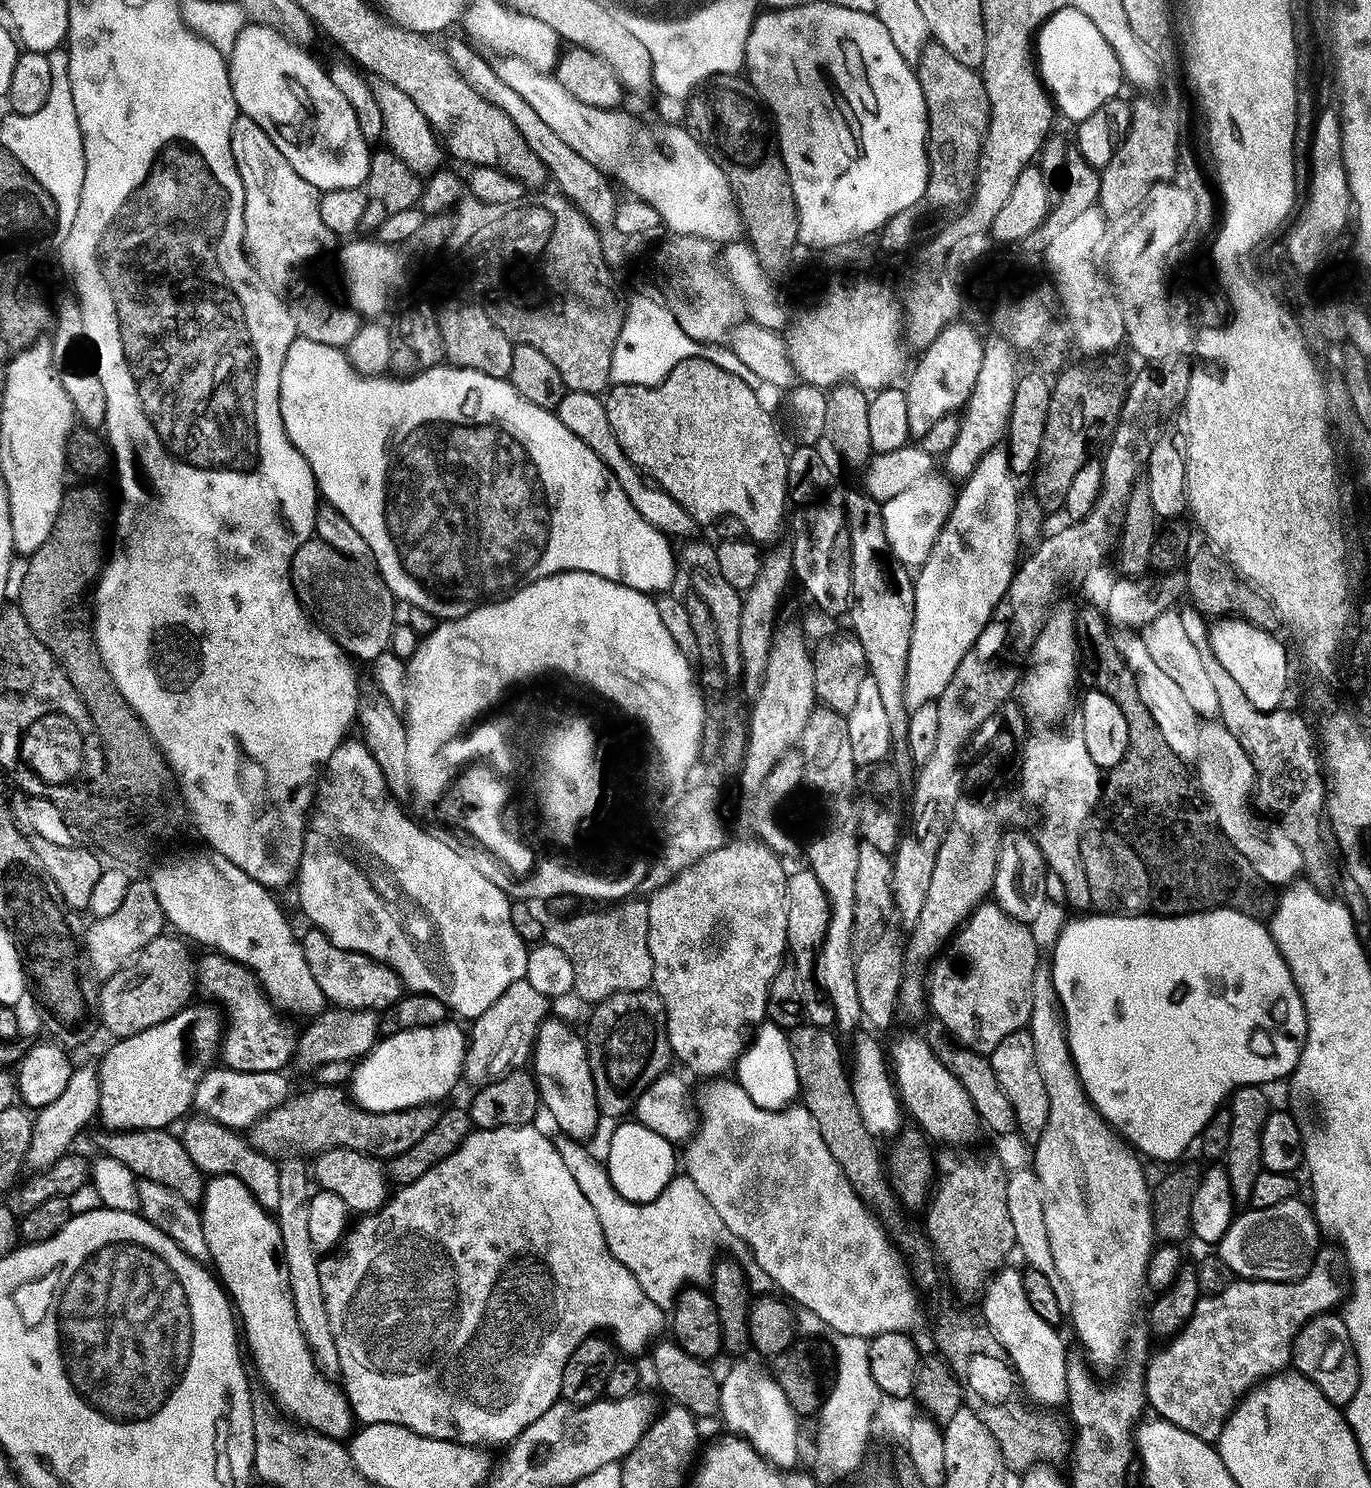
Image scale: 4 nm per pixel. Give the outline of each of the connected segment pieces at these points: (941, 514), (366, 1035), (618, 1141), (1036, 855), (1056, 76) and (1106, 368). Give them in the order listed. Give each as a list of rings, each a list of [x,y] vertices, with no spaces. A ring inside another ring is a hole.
[[[936,472],[928,473],[914,482],[909,489],[902,490],[895,498],[883,501],[882,518],[887,549],[893,559],[910,567],[920,567],[931,552],[954,503],[954,490],[946,484],[947,479]]]
[[[335,1006],[317,1013],[297,1037],[296,1053],[293,1056],[293,1067],[300,1072],[315,1071],[330,1062],[357,1061],[372,1051],[379,1037],[379,1017],[375,1011],[350,1011],[348,1008]]]
[[[635,1120],[621,1121],[610,1136],[604,1165],[611,1182],[624,1196],[634,1202],[650,1202],[669,1184],[678,1168],[675,1145],[660,1134],[654,1133]]]
[[[1009,830],[1004,834],[1004,841],[1000,843],[998,854],[998,870],[994,870],[994,886],[990,896],[994,903],[1000,907],[1010,918],[1018,922],[1031,925],[1044,912],[1044,904],[1049,903],[1048,891],[1050,885],[1047,876],[1050,867],[1044,859],[1041,845],[1032,836],[1024,832]]]
[[[1073,6],[1051,13],[1041,23],[1034,37],[1034,60],[1055,111],[1071,122],[1090,118],[1098,106],[1117,99],[1120,80],[1122,84],[1119,58],[1112,55],[1112,48],[1094,22]]]
[[[1120,352],[1107,353],[1102,371],[1082,362],[1069,363],[1055,375],[1051,383],[1050,406],[1047,407],[1046,427],[1036,463],[1032,469],[1033,490],[1040,501],[1039,509],[1054,512],[1063,509],[1068,488],[1075,474],[1087,461],[1088,438],[1094,425],[1104,421],[1109,415],[1117,415],[1124,393],[1127,390],[1126,362]]]

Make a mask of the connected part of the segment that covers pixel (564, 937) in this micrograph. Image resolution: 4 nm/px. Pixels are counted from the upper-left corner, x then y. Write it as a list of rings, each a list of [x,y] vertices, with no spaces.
[[[627,898],[596,912],[553,919],[545,925],[543,941],[563,951],[575,974],[573,993],[589,1004],[608,996],[645,991],[651,987],[653,959],[649,950],[649,906],[645,899]]]

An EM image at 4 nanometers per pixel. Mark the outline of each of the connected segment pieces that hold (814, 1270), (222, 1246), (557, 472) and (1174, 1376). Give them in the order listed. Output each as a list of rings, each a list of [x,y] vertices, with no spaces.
[[[708,1078],[703,1081],[700,1089],[694,1092],[694,1108],[698,1113],[696,1131],[692,1139],[683,1145],[682,1168],[686,1175],[693,1180],[694,1185],[702,1192],[704,1198],[717,1211],[718,1217],[733,1234],[741,1240],[745,1249],[756,1261],[755,1267],[760,1268],[772,1280],[773,1285],[795,1302],[801,1309],[812,1311],[825,1323],[828,1330],[842,1335],[860,1335],[867,1338],[883,1332],[908,1332],[916,1324],[920,1316],[920,1300],[916,1297],[917,1285],[914,1283],[909,1265],[905,1257],[896,1251],[896,1245],[888,1239],[884,1225],[876,1219],[875,1214],[860,1201],[858,1194],[850,1186],[846,1174],[834,1162],[834,1154],[826,1150],[826,1142],[822,1142],[822,1134],[818,1134],[818,1126],[814,1126],[814,1118],[802,1106],[787,1106],[776,1111],[763,1109],[756,1105],[746,1094],[746,1090],[732,1078]]]
[[[214,1176],[205,1183],[200,1217],[202,1230],[206,1234],[208,1255],[211,1263],[216,1263],[215,1275],[234,1305],[235,1315],[242,1325],[242,1340],[246,1345],[247,1355],[248,1352],[252,1355],[252,1364],[260,1375],[259,1383],[276,1401],[276,1407],[285,1416],[305,1428],[329,1436],[332,1440],[343,1441],[353,1431],[352,1408],[347,1395],[315,1365],[306,1338],[299,1328],[294,1298],[291,1296],[287,1270],[284,1268],[282,1238],[273,1213],[252,1197],[252,1192],[237,1176]]]
[[[298,338],[288,348],[282,366],[280,418],[290,442],[308,463],[323,503],[325,500],[360,535],[361,542],[368,547],[376,563],[379,579],[384,581],[397,601],[405,600],[410,607],[428,616],[436,612],[437,621],[462,618],[476,609],[478,601],[502,600],[517,588],[559,572],[598,574],[649,594],[667,593],[672,588],[672,579],[678,576],[674,548],[668,545],[671,544],[669,537],[650,526],[650,522],[646,522],[646,518],[630,506],[626,494],[616,485],[602,458],[598,458],[598,454],[594,454],[582,438],[566,430],[555,411],[526,402],[508,379],[490,378],[486,374],[478,374],[478,370],[451,366],[437,366],[407,378],[397,378],[392,374],[360,376],[337,345]]]
[[[1321,1247],[1315,1253],[1306,1275],[1299,1280],[1246,1280],[1237,1279],[1217,1296],[1205,1295],[1196,1303],[1184,1327],[1167,1341],[1168,1349],[1151,1353],[1144,1369],[1146,1404],[1157,1417],[1169,1420],[1174,1426],[1209,1442],[1220,1439],[1224,1421],[1228,1419],[1245,1394],[1261,1380],[1283,1372],[1292,1364],[1292,1341],[1304,1323],[1313,1316],[1333,1311],[1346,1296],[1346,1284],[1336,1280],[1342,1272],[1342,1256],[1335,1247]]]

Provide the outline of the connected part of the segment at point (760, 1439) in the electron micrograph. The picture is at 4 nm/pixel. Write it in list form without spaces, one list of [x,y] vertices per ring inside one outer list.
[[[750,1358],[739,1359],[720,1380],[719,1406],[729,1433],[747,1441],[760,1457],[775,1468],[793,1469],[797,1464],[799,1417],[782,1393],[775,1377]]]

